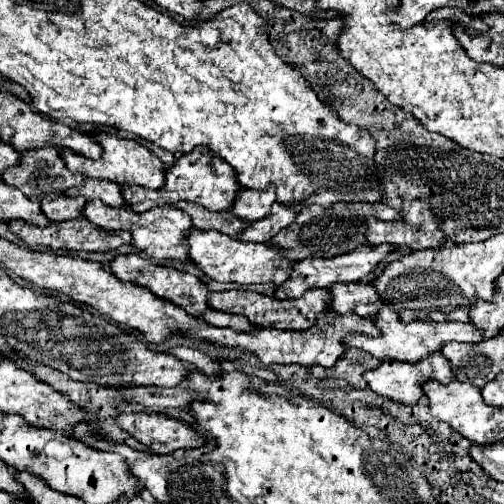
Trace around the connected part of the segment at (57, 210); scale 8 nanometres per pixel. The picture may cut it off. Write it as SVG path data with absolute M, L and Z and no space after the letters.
M60 197L58 201L42 203L42 211L50 221L60 223L60 221L70 221L70 219L82 217L84 205L86 205L84 197L74 197L74 199L72 197Z

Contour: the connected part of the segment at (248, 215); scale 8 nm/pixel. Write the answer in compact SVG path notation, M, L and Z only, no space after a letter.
M268 185L268 189L264 189L264 191L240 189L238 201L234 203L232 213L246 221L258 221L258 219L264 219L266 213L270 213L270 205L274 201L276 201L274 185Z

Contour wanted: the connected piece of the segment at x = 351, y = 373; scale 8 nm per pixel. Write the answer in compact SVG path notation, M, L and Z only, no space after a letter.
M350 347L346 351L346 357L342 357L342 361L338 361L338 365L334 365L334 369L322 369L322 367L310 367L312 375L322 379L322 377L340 377L346 379L352 387L356 389L364 389L368 383L364 379L364 373L370 369L376 369L382 361L378 361L376 357L370 357L366 351Z

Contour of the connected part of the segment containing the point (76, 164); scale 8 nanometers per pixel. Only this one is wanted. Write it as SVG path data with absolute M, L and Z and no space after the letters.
M96 133L96 141L102 145L104 153L102 159L92 161L86 159L74 151L62 151L62 159L66 161L66 167L70 171L78 171L84 177L92 177L92 179L108 179L114 181L118 185L140 185L140 187L148 187L148 189L158 189L164 185L166 181L166 167L160 161L158 155L154 155L150 149L146 149L144 145L140 145L134 139L120 139L120 137L112 137L106 133Z

